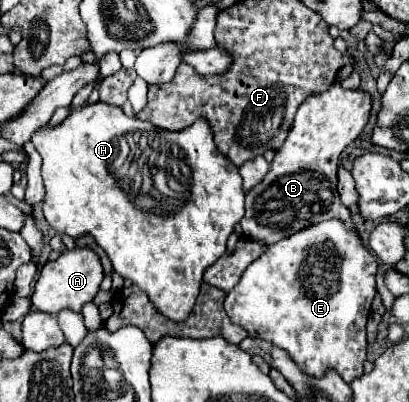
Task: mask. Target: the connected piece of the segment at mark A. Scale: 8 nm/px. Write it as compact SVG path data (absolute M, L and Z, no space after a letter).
M76 247L72 251L64 251L56 261L48 261L42 267L40 277L34 285L32 305L44 313L58 313L62 309L80 311L84 303L94 299L94 295L100 289L102 279L104 279L104 269L102 269L100 257L94 253L94 249Z

